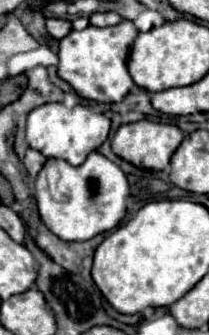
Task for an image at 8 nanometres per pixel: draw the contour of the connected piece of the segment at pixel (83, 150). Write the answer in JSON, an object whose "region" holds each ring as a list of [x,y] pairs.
{"region":[[[45,103],[33,109],[27,117],[27,143],[31,149],[43,153],[45,157],[65,159],[73,167],[81,165],[91,151],[97,151],[109,135],[111,121],[105,115],[97,115],[83,105],[67,109],[63,103]]]}

